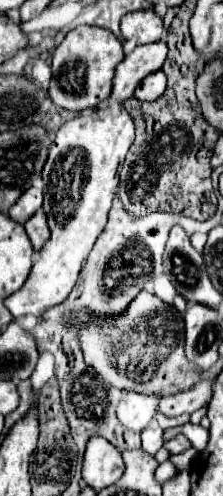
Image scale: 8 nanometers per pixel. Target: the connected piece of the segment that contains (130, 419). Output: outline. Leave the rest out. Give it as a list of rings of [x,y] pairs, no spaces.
[[[128,390],[118,404],[118,420],[130,430],[144,430],[158,410],[158,398]]]

